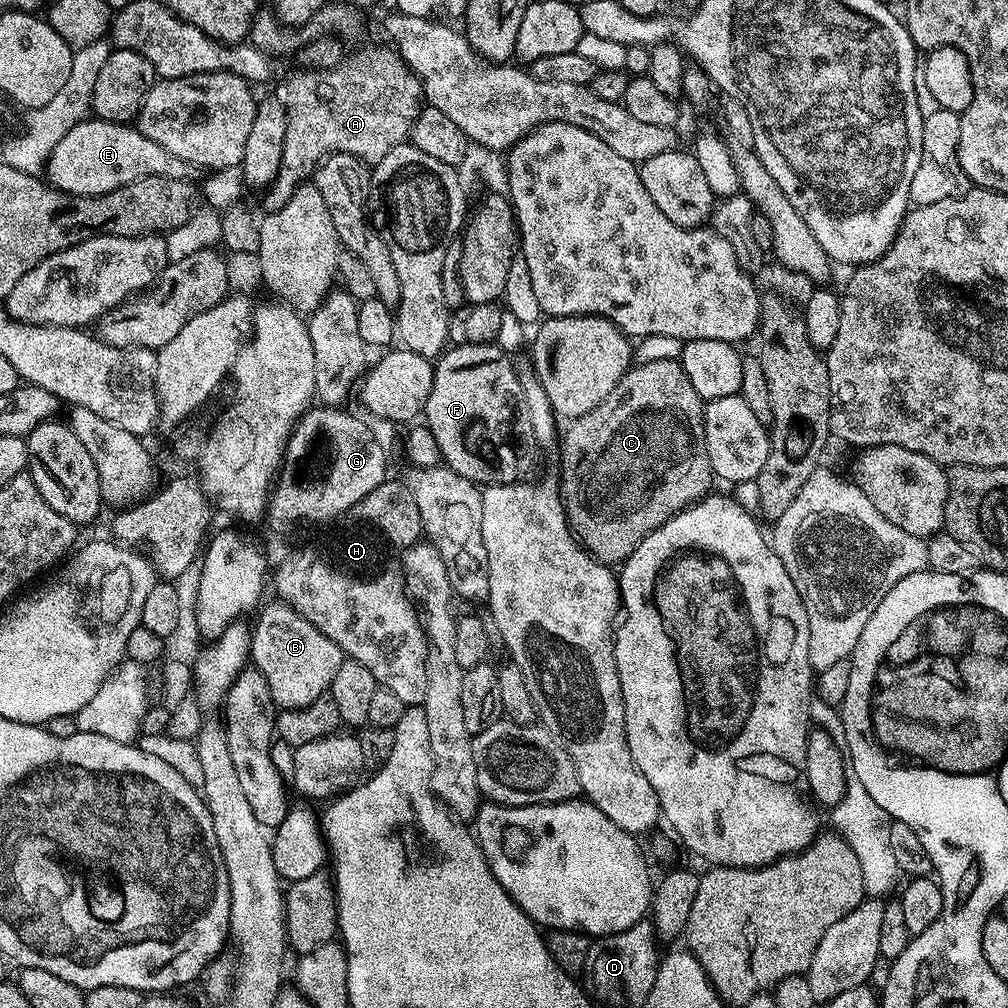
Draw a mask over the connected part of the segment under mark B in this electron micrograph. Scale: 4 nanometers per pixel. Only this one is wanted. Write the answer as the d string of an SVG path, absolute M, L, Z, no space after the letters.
M275 603L264 604L255 617L260 632L272 632L272 636L268 636L264 644L256 644L256 638L250 634L249 659L266 678L277 709L301 708L331 689L334 674L346 657L334 641L318 630L318 626L306 622L306 618L299 616L289 604Z

